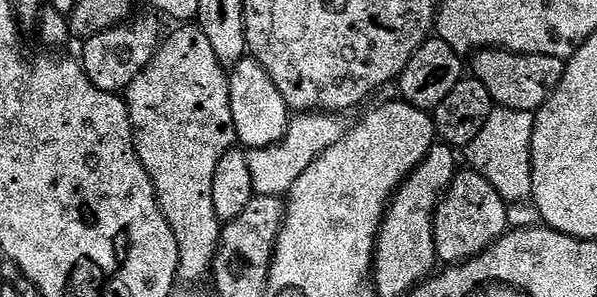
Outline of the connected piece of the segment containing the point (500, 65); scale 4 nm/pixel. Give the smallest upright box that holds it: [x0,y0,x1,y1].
[473,48,564,111]

